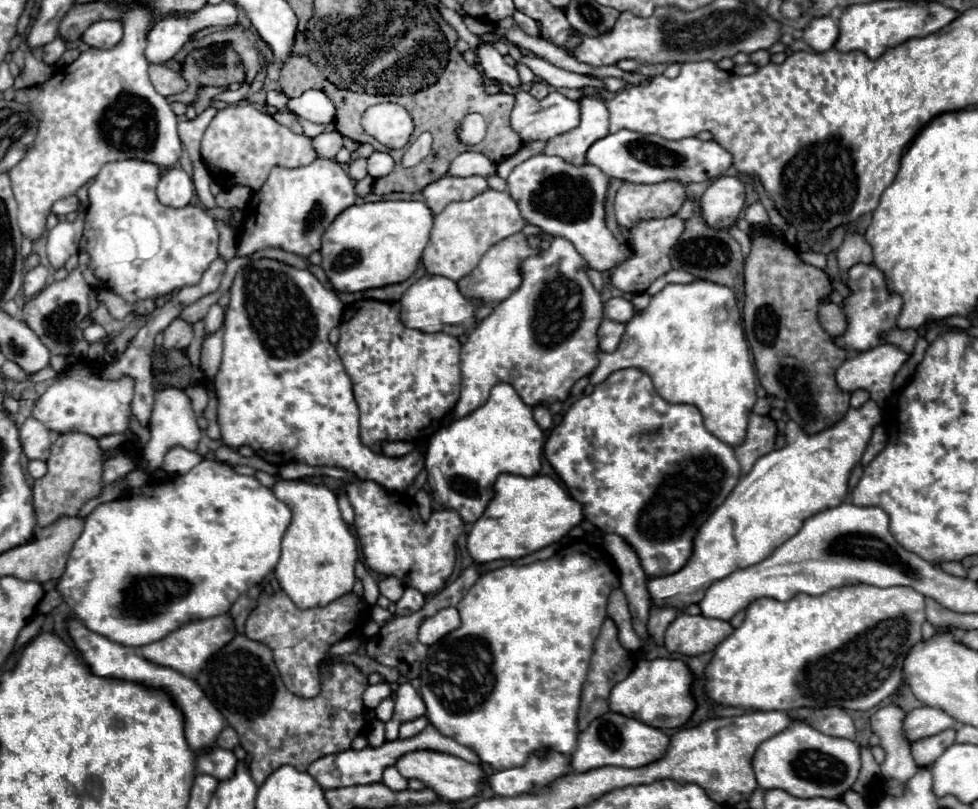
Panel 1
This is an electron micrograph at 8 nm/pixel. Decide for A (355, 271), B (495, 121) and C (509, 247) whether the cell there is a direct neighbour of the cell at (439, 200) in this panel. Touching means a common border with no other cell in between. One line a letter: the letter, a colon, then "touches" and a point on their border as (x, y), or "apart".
A: touches (428, 207)
B: touches (434, 181)
C: apart

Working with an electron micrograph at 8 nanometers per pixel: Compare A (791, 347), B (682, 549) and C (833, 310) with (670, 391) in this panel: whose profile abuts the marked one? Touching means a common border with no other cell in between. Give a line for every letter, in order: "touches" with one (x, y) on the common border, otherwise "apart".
A: touches (748, 345)
B: touches (669, 401)
C: apart

